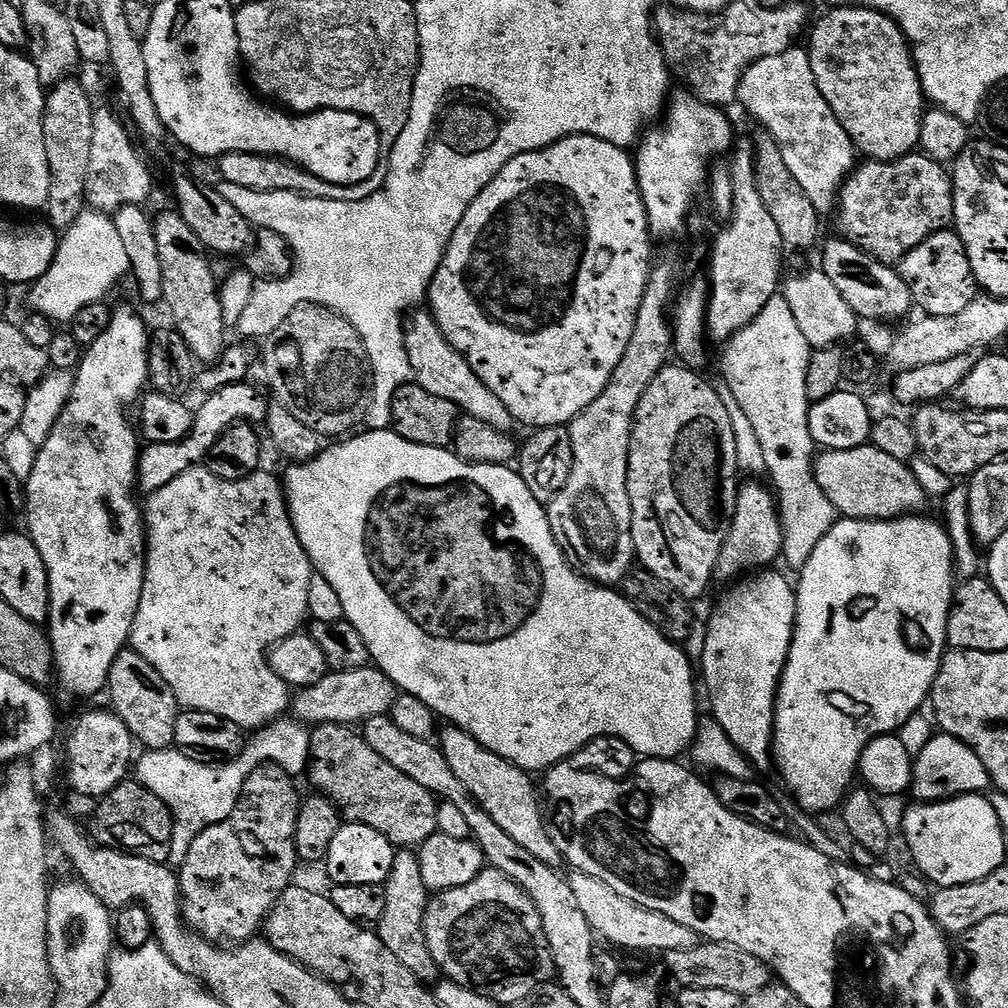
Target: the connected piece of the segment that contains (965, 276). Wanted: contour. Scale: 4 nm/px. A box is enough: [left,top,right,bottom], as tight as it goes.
[898,230,978,316]

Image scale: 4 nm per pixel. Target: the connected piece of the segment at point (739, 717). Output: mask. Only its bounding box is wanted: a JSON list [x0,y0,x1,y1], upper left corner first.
[700,570,796,769]

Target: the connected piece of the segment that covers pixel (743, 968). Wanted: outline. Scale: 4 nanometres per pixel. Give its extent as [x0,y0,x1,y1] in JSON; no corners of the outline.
[662,942,770,996]

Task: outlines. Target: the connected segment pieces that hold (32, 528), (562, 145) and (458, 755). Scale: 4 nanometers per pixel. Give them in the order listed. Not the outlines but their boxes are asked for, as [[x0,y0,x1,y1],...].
[[26,308,150,696],[427,136,654,430],[438,726,562,865]]

